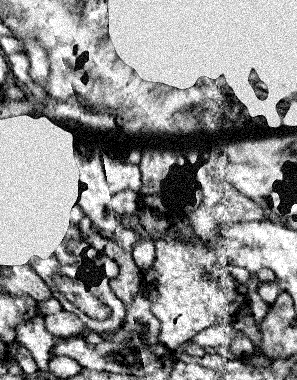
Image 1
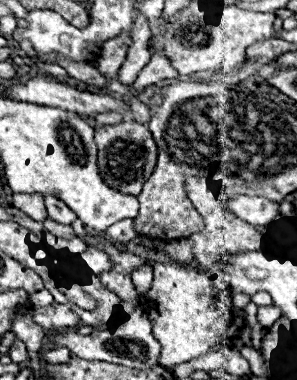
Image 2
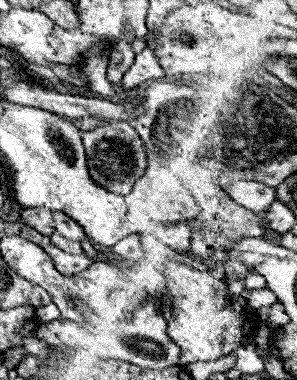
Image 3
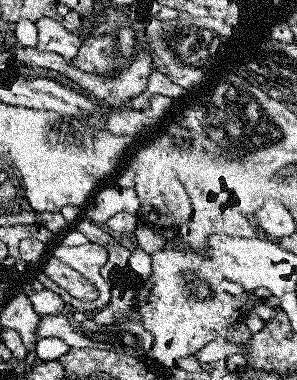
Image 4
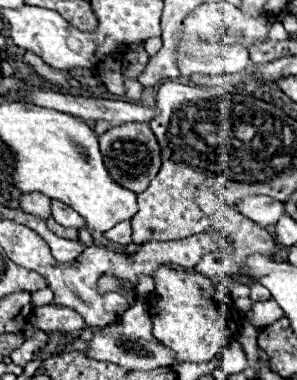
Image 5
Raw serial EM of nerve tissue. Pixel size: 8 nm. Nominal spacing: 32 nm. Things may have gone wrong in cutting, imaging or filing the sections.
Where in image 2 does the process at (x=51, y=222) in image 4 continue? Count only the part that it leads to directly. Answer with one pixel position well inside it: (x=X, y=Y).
(x=32, y=205)

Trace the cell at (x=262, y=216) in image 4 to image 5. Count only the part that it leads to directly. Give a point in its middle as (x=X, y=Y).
(x=288, y=231)

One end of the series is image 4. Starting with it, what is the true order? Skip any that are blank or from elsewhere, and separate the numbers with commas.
4, 1, 2, 3, 5

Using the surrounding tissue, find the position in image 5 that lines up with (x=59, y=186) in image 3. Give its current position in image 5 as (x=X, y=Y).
(x=53, y=171)

